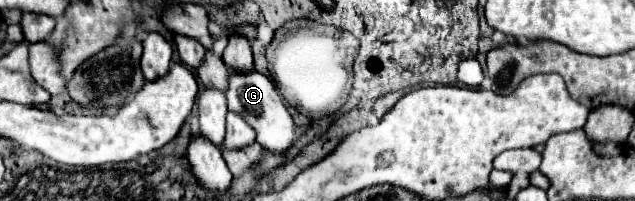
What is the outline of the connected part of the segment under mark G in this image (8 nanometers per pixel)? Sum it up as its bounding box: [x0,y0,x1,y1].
[226,72,298,154]

